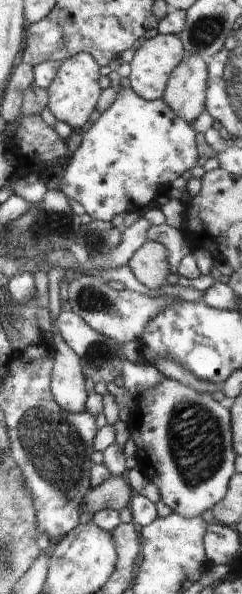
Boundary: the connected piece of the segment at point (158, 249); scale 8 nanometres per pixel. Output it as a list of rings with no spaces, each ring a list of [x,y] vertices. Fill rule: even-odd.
[[[148,240],[138,250],[138,254],[134,254],[128,268],[146,288],[160,288],[172,280],[172,274],[168,270],[168,252],[154,240]]]

